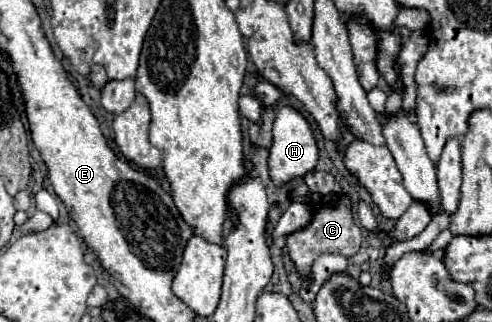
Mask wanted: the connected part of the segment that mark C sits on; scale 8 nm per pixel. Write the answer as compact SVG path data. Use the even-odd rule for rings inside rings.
M341 196L335 204L329 204L329 206L323 204L321 208L317 208L313 212L313 220L305 228L289 234L289 238L287 238L289 256L295 262L303 280L307 280L311 264L317 256L321 256L325 252L341 254L341 256L353 256L359 250L359 246L361 246L361 230L359 230L359 226L353 224L351 202L347 196Z

